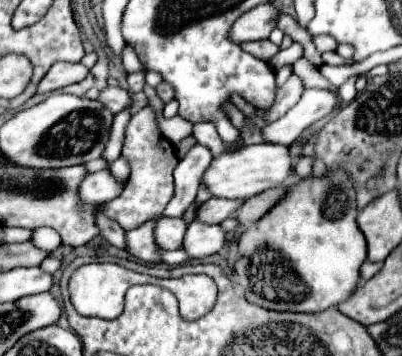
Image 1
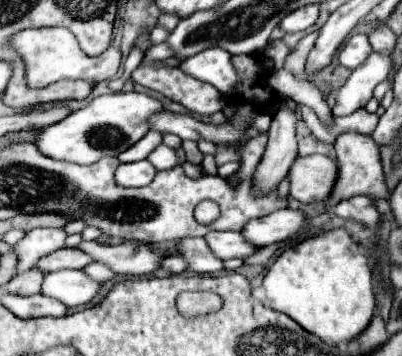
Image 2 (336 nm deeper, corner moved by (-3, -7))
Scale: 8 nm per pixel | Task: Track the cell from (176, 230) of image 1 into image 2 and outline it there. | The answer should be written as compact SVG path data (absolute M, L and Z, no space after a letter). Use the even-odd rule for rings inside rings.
M208 232L204 240L210 244L214 256L220 256L220 260L246 258L256 252L256 246L246 242L240 232Z

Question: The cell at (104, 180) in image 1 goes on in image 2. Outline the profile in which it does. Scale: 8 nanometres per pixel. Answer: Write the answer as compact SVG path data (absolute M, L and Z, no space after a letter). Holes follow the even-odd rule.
M140 160L140 162L130 162L130 164L120 164L116 168L114 180L118 186L138 188L138 186L150 184L154 174L156 174L156 168L148 160Z

